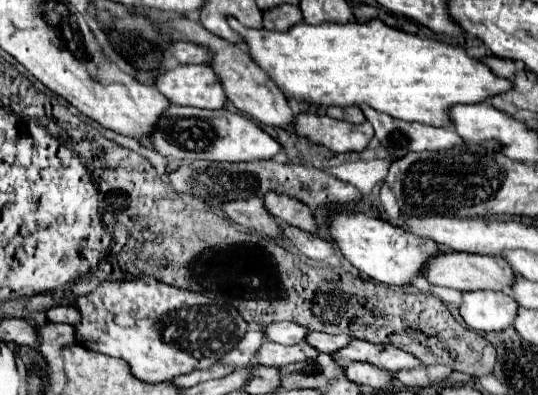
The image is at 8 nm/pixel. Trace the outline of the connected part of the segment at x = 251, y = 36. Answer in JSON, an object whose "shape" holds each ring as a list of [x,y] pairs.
{"shape":[[[226,17],[228,25],[242,35],[250,57],[264,69],[290,103],[320,107],[370,105],[372,109],[404,121],[426,125],[450,125],[448,109],[454,103],[480,103],[512,87],[508,79],[496,77],[480,61],[470,59],[464,47],[426,41],[388,27],[380,19],[366,23],[300,23],[288,31],[250,29]]]}

